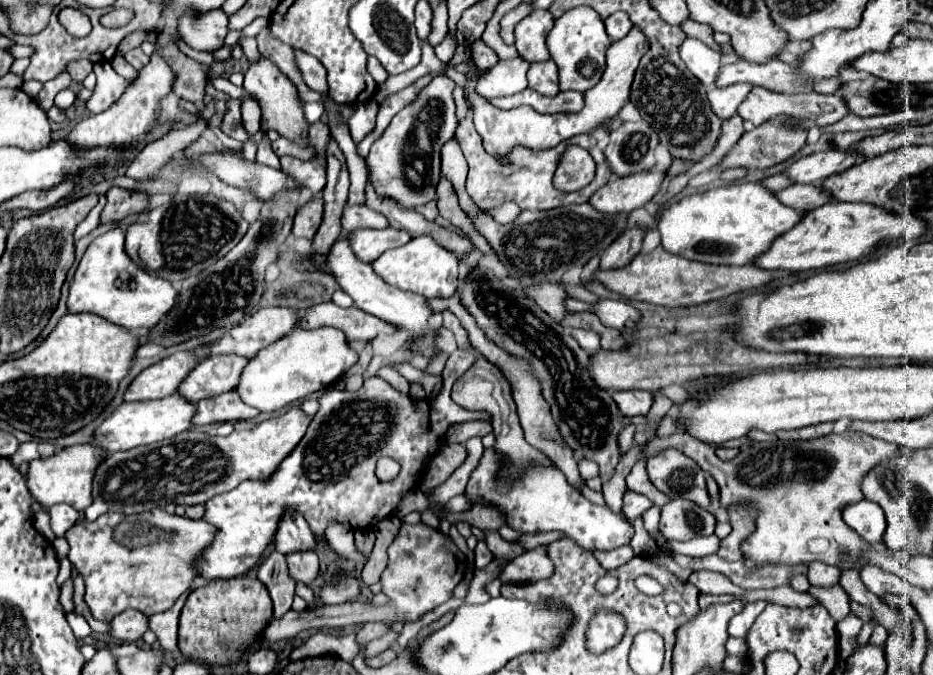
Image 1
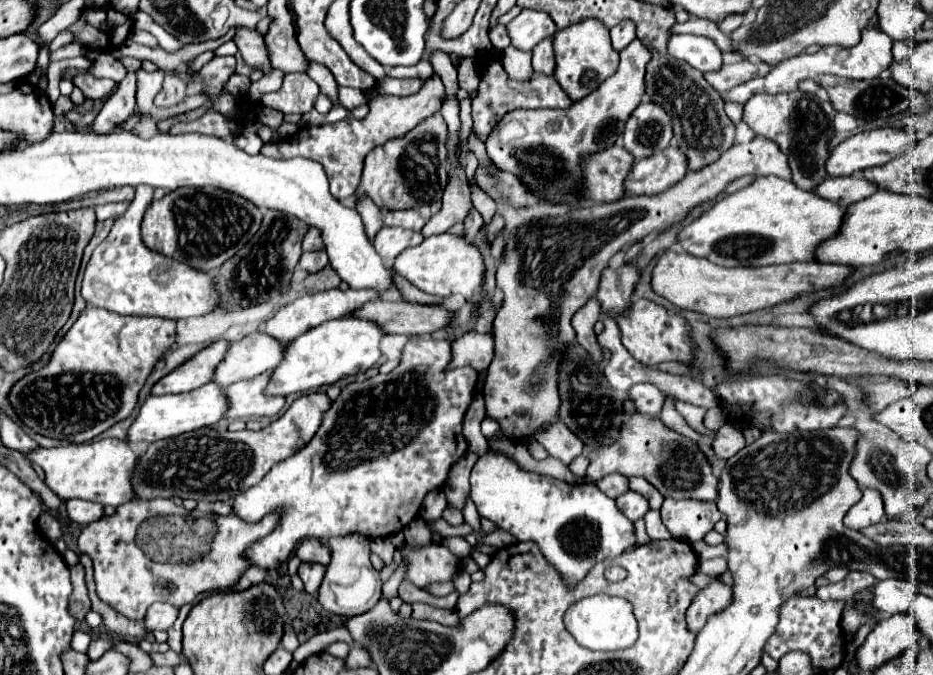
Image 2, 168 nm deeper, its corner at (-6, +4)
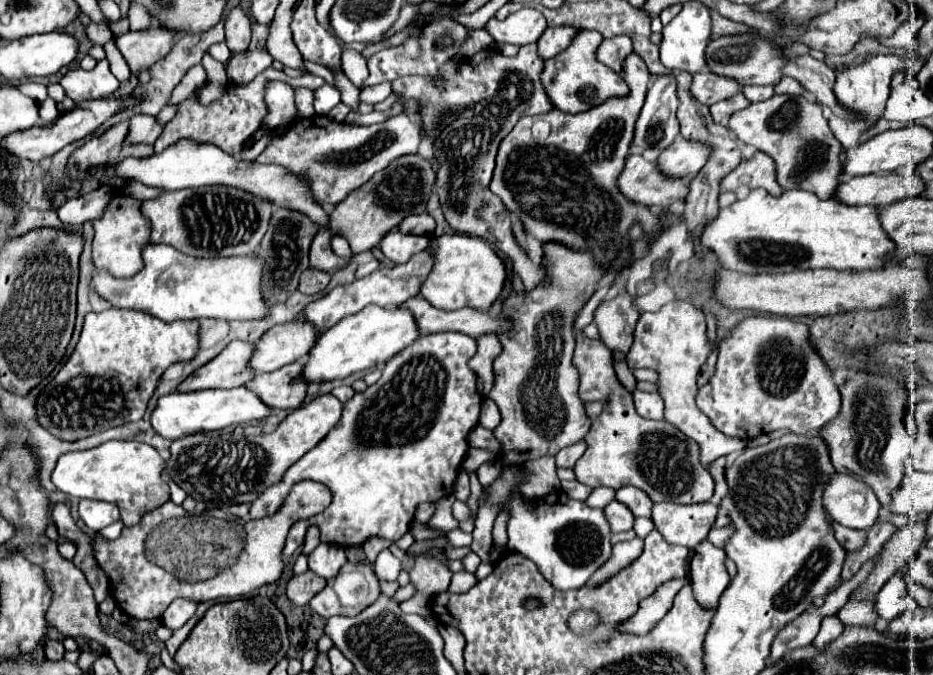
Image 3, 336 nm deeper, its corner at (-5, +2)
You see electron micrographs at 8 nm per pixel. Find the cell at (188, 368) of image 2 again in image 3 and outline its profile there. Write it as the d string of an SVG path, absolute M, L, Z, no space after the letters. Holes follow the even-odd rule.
M232 341L216 359L194 371L186 381L180 383L178 391L198 391L210 387L242 387L254 379L250 369L250 357L254 343Z

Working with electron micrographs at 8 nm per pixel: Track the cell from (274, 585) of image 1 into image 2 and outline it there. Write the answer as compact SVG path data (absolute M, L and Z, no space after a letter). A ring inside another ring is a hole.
M285 621L285 625L283 625L283 629L285 629L285 633L283 633L283 639L281 639L281 645L289 651L289 653L293 653L297 647L299 647L299 641L297 641L297 635L295 635L295 631L293 631L293 627L291 627L291 623L287 623Z

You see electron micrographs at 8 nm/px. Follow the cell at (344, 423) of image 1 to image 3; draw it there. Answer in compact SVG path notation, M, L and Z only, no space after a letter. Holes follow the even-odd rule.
M450 331L420 337L414 345L406 347L386 363L378 383L346 401L338 425L314 449L310 449L302 461L294 463L280 483L266 489L262 497L252 503L250 517L262 519L282 507L292 485L298 481L320 481L332 491L334 499L326 511L310 519L296 521L294 527L290 527L284 547L286 559L290 559L294 551L302 547L306 529L310 525L320 527L320 537L324 543L338 543L342 547L358 547L370 537L382 537L394 543L410 531L414 511L420 503L436 503L438 499L452 495L454 479L468 451L466 437L470 429L478 425L482 407L482 393L476 387L476 373L468 367L468 361L474 357L474 353L476 341L464 333Z

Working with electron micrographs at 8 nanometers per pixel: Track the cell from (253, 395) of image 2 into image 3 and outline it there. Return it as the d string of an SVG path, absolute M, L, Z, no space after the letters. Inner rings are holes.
M296 361L272 373L258 373L246 387L258 393L272 409L296 409L302 405L308 385L302 381L302 363Z

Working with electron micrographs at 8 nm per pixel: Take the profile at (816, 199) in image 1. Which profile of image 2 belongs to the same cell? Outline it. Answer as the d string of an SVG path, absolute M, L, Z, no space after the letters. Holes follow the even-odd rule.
M851 175L851 177L843 177L843 179L827 177L817 187L813 187L815 195L819 195L827 201L839 203L839 207L847 207L855 201L861 201L875 191L877 191L877 187L869 181L865 181L861 175L859 177Z

